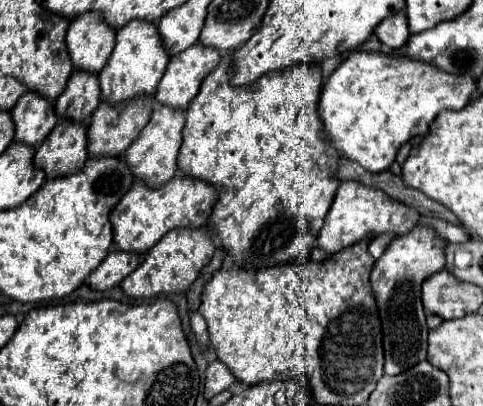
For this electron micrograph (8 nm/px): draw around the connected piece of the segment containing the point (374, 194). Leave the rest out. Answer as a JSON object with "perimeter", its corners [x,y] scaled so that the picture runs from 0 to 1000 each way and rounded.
{"perimeter":[[[708,448],[692,483],[692,498],[679,517],[671,557],[654,581],[654,606],[663,616],[671,616],[675,626],[696,626],[745,591],[754,591],[762,576],[770,576],[770,581],[787,581],[787,576],[832,581],[832,576],[845,576],[861,557],[865,532],[870,527],[857,512],[845,512],[828,498],[807,493],[791,468],[758,463],[741,448]]]}

